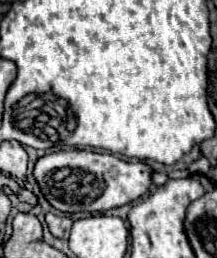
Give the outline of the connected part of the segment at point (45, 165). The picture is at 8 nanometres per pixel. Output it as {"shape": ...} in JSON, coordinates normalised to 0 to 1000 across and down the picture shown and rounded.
{"shape":[[[272,581],[189,605],[161,628],[152,682],[217,783],[300,829],[336,822],[484,822],[677,752],[696,721],[696,651],[659,628],[585,628],[502,589],[419,581]]]}

